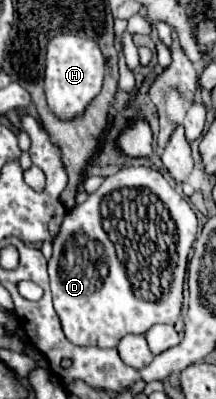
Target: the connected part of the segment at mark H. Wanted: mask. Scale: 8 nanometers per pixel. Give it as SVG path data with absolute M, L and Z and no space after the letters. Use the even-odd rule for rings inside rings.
M64 30L55 36L45 54L44 91L51 112L59 118L75 118L99 94L105 76L105 60L93 39L81 38L77 32Z

